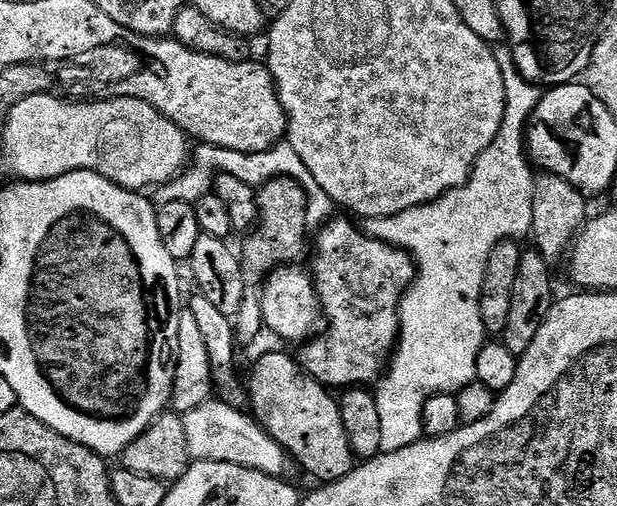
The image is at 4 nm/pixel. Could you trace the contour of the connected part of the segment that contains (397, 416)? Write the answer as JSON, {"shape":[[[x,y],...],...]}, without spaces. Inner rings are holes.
{"shape":[[[496,44],[494,50],[495,58],[503,69],[507,91],[505,119],[501,123],[501,131],[497,131],[497,139],[485,147],[466,185],[450,189],[444,197],[421,207],[401,211],[384,224],[387,226],[382,236],[387,244],[407,250],[415,258],[417,266],[415,282],[407,288],[399,308],[399,343],[375,393],[377,412],[381,415],[381,447],[385,453],[401,451],[401,447],[424,440],[423,408],[428,399],[440,393],[458,394],[460,389],[476,380],[477,359],[489,337],[481,315],[481,291],[489,257],[502,241],[523,239],[531,233],[533,187],[537,173],[527,148],[527,127],[531,124],[535,108],[539,106],[541,89],[522,77],[506,44]]]}

